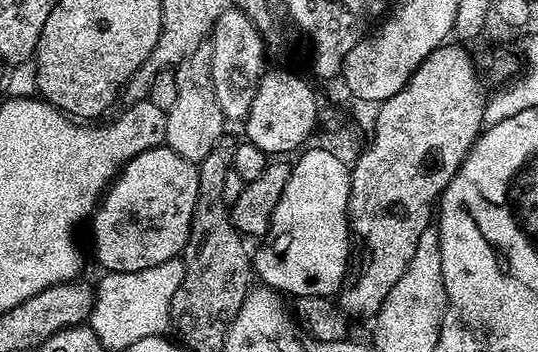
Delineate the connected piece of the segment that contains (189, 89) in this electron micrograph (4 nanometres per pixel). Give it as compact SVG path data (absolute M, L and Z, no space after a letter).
M204 46L193 50L182 62L176 64L173 73L177 84L177 100L167 110L166 147L171 148L181 158L198 162L213 150L213 146L225 134L225 121L221 106L217 106L217 94L213 90L211 77L211 49Z

